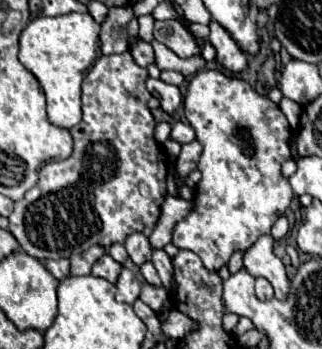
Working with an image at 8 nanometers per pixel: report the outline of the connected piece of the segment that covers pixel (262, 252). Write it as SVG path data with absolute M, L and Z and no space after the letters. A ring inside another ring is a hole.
M263 234L263 238L259 238L259 242L255 242L247 252L245 252L245 268L249 270L249 274L263 276L271 282L274 288L274 297L277 300L287 298L289 294L289 278L285 274L285 266L283 262L273 254L273 236L271 234Z

